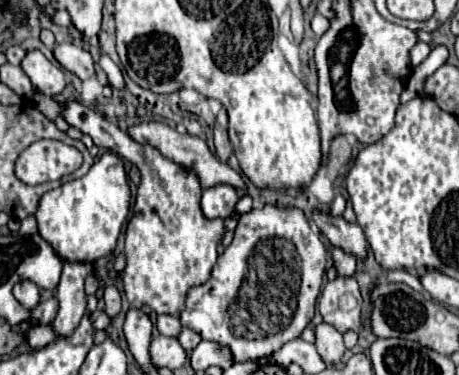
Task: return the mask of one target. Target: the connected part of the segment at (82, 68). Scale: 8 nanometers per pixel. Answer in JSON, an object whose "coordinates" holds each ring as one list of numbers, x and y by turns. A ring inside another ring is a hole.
{"coordinates":[[56,44,54,56,66,70,76,74,80,80,88,80,88,78,92,78,96,74,94,72,94,60,92,60,90,52,80,48,80,46]]}

